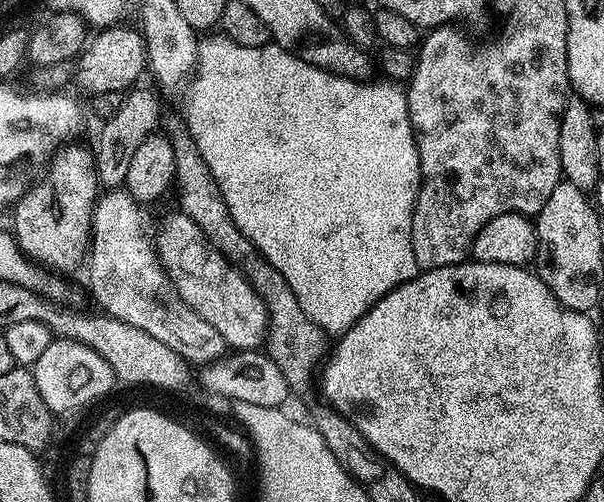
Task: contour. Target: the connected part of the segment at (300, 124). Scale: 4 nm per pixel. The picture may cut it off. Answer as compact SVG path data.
M214 36L203 37L198 43L198 69L185 99L185 129L194 137L200 156L204 156L204 164L218 181L222 199L226 201L226 207L238 226L238 231L272 264L272 268L276 268L276 272L280 272L280 276L284 276L284 280L288 280L288 288L292 288L306 315L327 335L341 336L352 329L385 294L420 273L416 256L412 252L412 216L418 189L422 187L422 169L418 140L406 103L406 91L401 85L389 80L374 82L375 80L343 78L329 70L321 70L277 44L244 48L225 36L210 37Z

